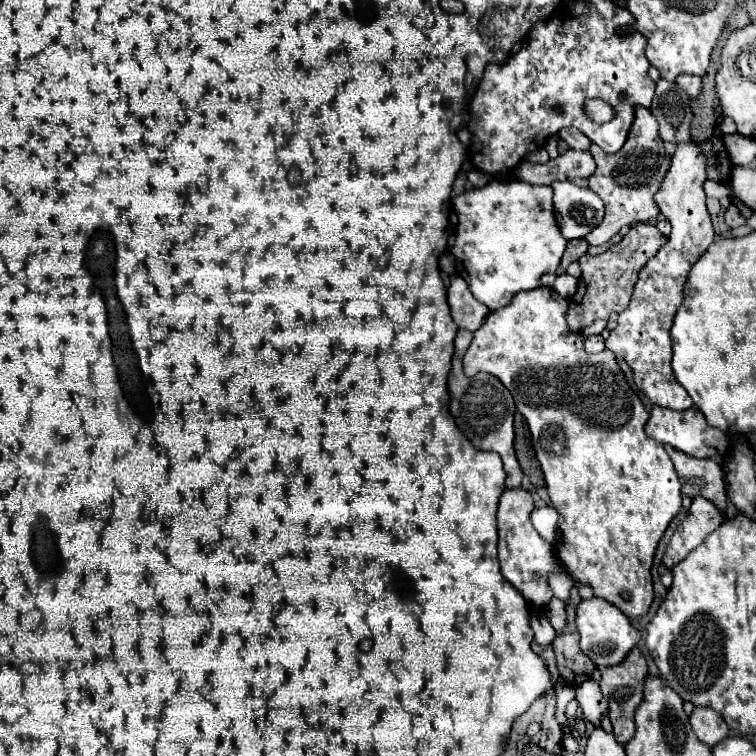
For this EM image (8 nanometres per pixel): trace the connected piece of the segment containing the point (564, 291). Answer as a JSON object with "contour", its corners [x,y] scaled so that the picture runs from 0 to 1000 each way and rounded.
{"contour":[[[741,362],[741,365],[735,368],[733,384],[735,384],[741,392],[746,392],[746,394],[757,394],[757,392],[762,389],[762,376],[765,376],[765,370],[762,370],[759,365],[754,365],[754,362]]]}

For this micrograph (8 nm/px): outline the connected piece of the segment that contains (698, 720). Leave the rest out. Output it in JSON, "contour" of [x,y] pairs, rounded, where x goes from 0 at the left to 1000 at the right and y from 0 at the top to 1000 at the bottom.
{"contour":[[[918,937],[913,944],[913,958],[923,979],[939,989],[963,974],[963,960],[950,942],[942,942],[942,937]]]}

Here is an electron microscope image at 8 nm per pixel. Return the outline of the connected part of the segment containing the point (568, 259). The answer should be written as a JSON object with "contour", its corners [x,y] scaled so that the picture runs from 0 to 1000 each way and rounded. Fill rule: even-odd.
{"contour":[[[754,317],[754,320],[751,320],[751,325],[749,325],[749,333],[746,333],[746,339],[743,339],[741,352],[749,357],[757,347],[762,347],[767,339],[772,339],[772,336],[775,336],[778,325],[780,325],[780,323],[778,323],[775,317]]]}

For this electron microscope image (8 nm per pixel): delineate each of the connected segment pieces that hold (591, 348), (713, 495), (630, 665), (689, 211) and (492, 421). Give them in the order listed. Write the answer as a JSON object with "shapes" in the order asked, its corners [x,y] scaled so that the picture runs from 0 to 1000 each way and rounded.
{"shapes":[[[[788,442],[788,444],[778,444],[775,452],[772,452],[772,458],[775,458],[775,463],[778,463],[780,468],[796,466],[796,463],[799,463],[799,447],[796,447],[794,442]]],[[[881,593],[892,619],[897,624],[902,653],[921,659],[937,659],[955,680],[960,680],[960,640],[958,622],[944,608],[921,608],[918,603],[905,603],[905,598],[894,598],[892,593]]],[[[839,857],[825,878],[815,878],[815,881],[799,881],[794,884],[796,897],[794,897],[794,910],[799,923],[804,926],[807,934],[807,952],[810,952],[810,963],[812,963],[812,974],[820,984],[828,984],[836,974],[839,974],[839,942],[849,929],[849,910],[852,910],[852,899],[857,894],[857,881],[854,881],[854,870],[849,868],[849,862],[844,857]]],[[[921,188],[894,190],[886,225],[876,241],[873,254],[865,259],[873,280],[889,296],[884,323],[878,323],[878,328],[873,328],[873,333],[862,344],[857,344],[847,357],[833,405],[820,415],[817,431],[807,439],[802,450],[802,460],[807,460],[820,476],[825,476],[836,487],[841,511],[860,526],[860,532],[886,542],[910,542],[918,537],[915,526],[894,505],[892,492],[886,487],[886,434],[894,410],[905,399],[905,376],[915,349],[944,320],[944,302],[939,294],[939,283],[934,278],[934,238],[934,206],[929,204],[929,196]]],[[[608,434],[603,444],[603,460],[598,474],[598,489],[593,497],[593,516],[595,516],[595,545],[611,569],[611,574],[632,593],[632,595],[651,595],[659,598],[667,611],[669,624],[669,643],[685,646],[690,638],[690,622],[680,601],[680,529],[677,521],[669,516],[669,511],[651,495],[632,495],[627,500],[619,500],[611,489],[611,474],[624,452],[624,439]]]]}

